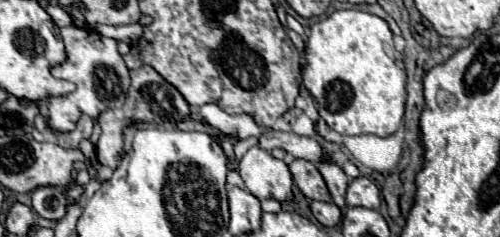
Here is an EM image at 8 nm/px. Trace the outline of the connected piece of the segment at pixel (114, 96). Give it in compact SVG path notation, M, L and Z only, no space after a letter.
M77 25L63 27L61 37L67 49L67 61L55 67L51 73L57 79L75 83L77 89L65 97L49 99L49 121L47 123L53 131L71 131L75 129L75 123L79 121L81 115L89 115L97 119L99 113L121 107L127 99L131 77L129 77L129 69L125 67L121 53L117 51L115 39L105 37L95 29L77 27Z

